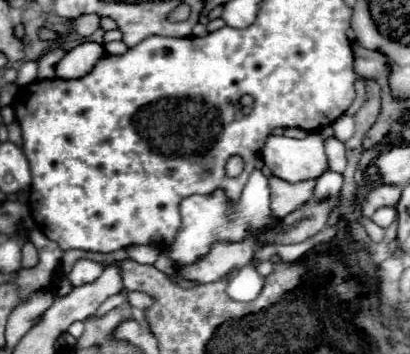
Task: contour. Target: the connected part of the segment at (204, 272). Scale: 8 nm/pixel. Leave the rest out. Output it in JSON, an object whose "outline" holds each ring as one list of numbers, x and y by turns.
{"outline":[[254,235,246,237,246,241,222,241,222,245,214,245,202,261,194,261,194,265,186,265,186,269,176,271,176,281,196,281,196,283,210,283,226,279,230,271,242,269,254,255]]}

